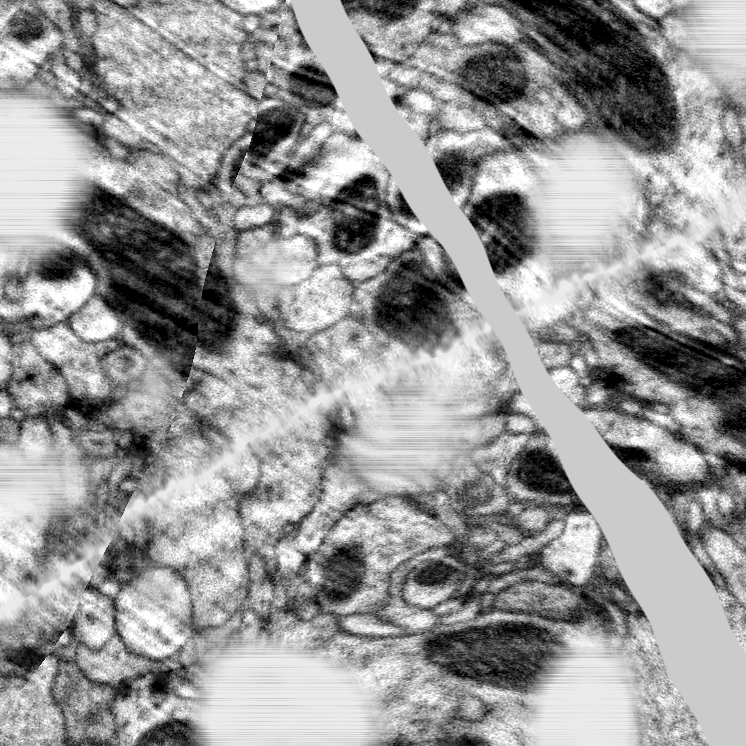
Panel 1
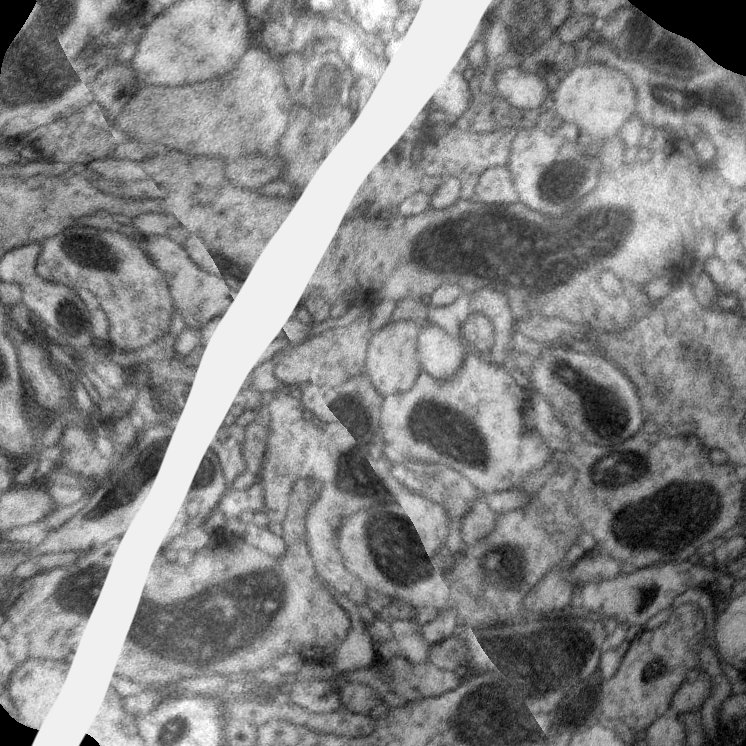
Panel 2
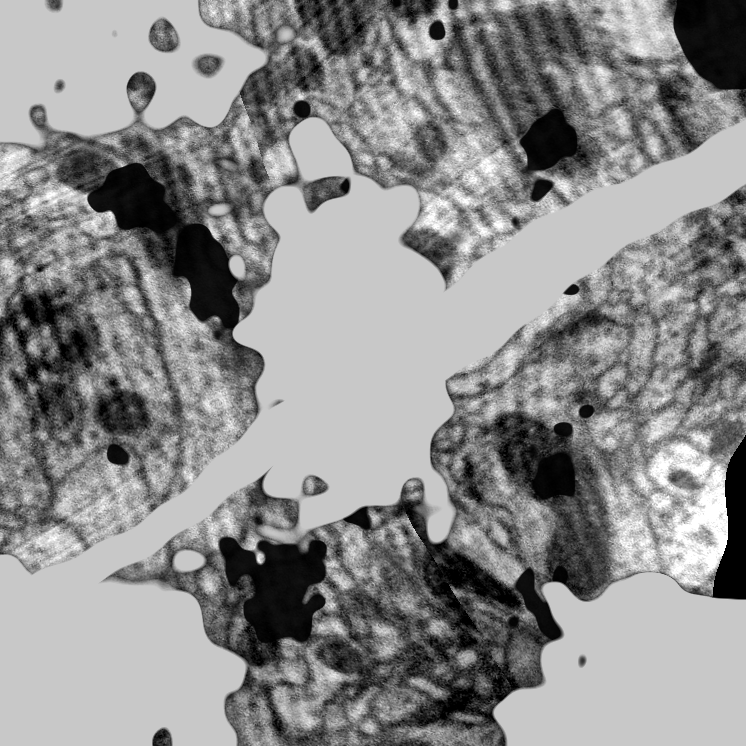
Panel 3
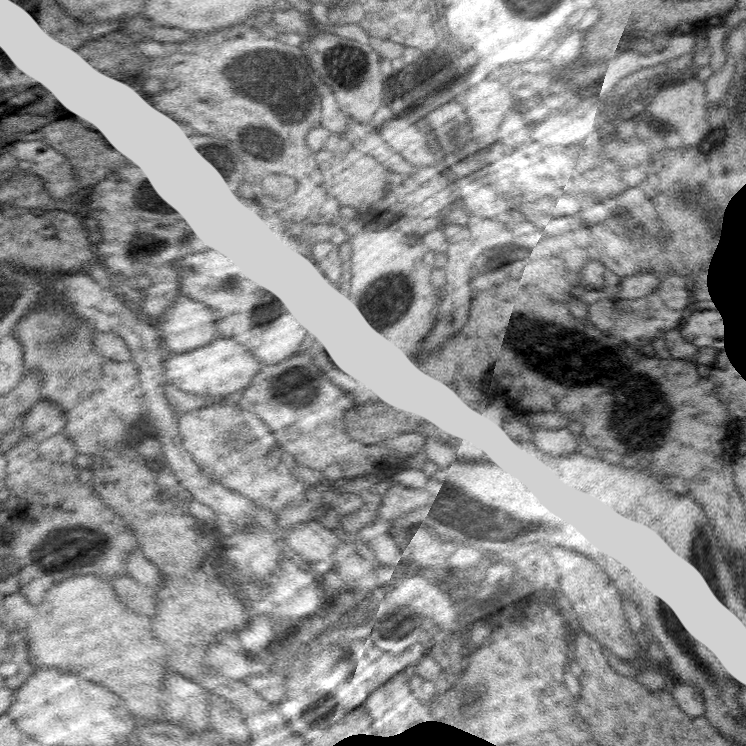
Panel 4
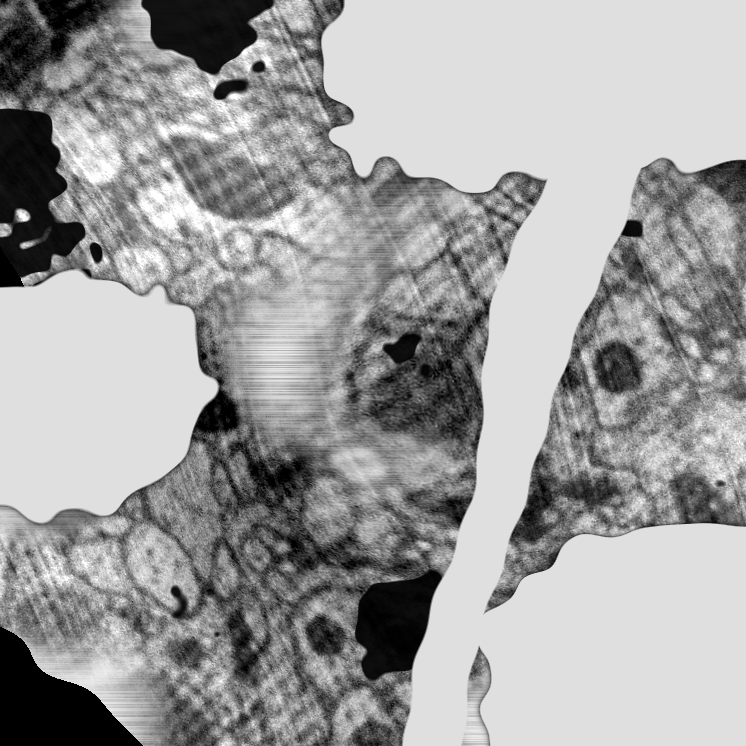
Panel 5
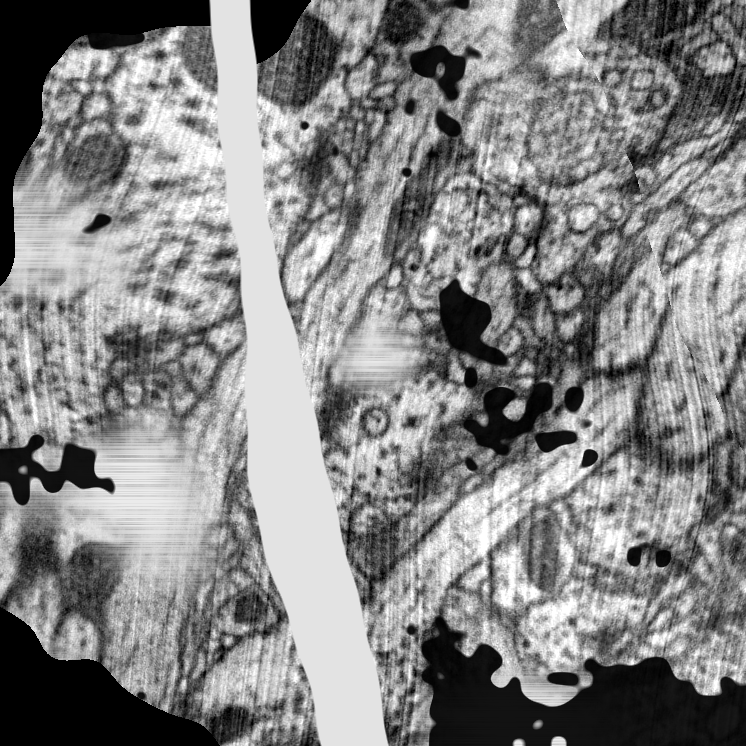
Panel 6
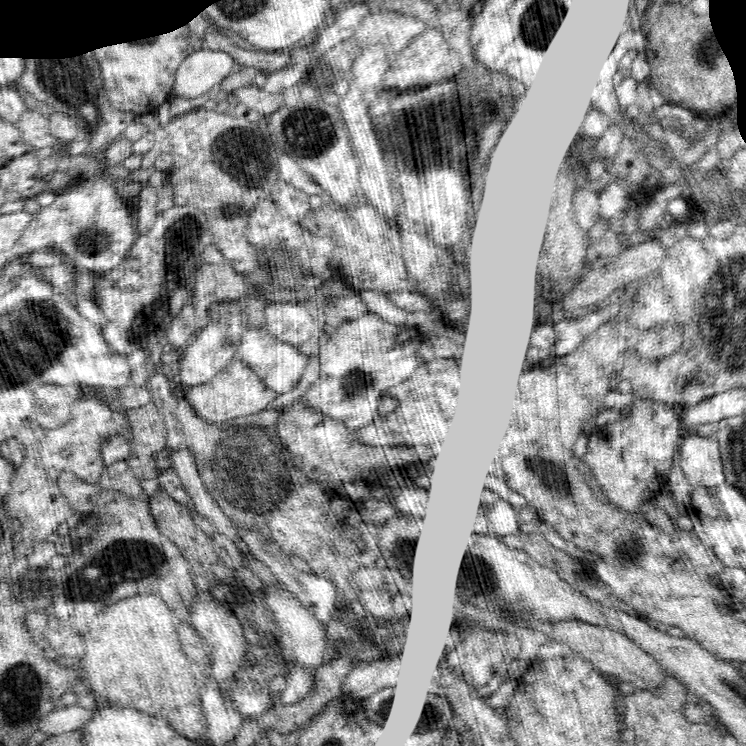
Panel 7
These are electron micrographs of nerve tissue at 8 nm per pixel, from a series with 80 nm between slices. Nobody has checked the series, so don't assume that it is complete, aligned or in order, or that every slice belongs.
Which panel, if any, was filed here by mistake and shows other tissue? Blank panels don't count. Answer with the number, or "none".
6

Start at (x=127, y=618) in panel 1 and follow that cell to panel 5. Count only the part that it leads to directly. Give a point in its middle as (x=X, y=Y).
(x=154, y=560)

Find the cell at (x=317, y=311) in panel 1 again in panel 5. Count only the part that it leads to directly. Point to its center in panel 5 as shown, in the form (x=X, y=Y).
(x=440, y=288)

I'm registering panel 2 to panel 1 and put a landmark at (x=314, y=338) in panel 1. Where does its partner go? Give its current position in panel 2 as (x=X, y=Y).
(x=363, y=334)

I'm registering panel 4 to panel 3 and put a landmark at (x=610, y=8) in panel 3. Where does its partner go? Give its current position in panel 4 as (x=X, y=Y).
(x=469, y=28)

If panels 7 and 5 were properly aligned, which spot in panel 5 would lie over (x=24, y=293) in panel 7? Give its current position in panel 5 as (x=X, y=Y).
(x=275, y=136)

